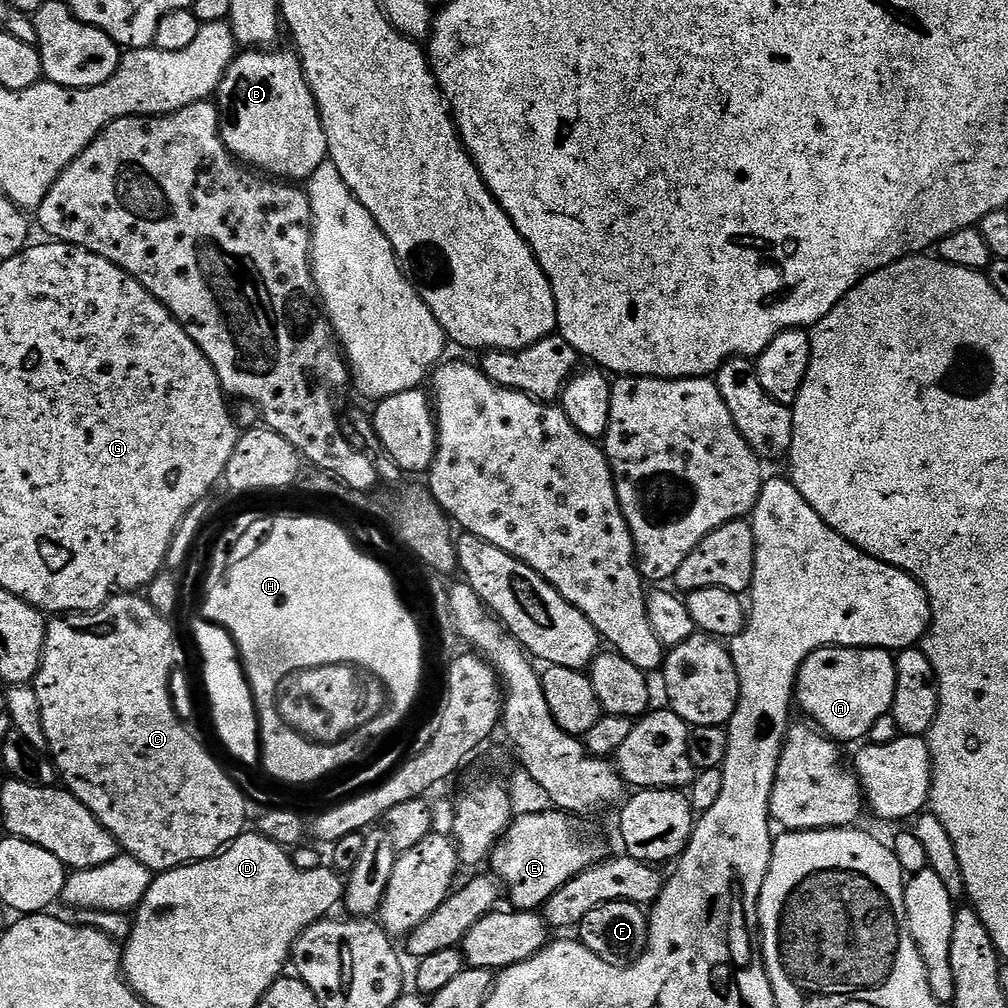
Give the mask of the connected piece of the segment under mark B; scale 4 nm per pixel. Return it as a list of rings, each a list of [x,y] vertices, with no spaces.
[[[241,51],[226,70],[214,97],[221,114],[220,137],[245,165],[284,182],[306,182],[328,160],[320,107],[295,51],[272,51]]]

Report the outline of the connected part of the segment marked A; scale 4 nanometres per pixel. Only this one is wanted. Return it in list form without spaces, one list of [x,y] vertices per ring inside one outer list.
[[[819,648],[802,662],[794,700],[807,719],[829,740],[863,741],[878,718],[889,715],[894,702],[896,662],[886,648]]]

